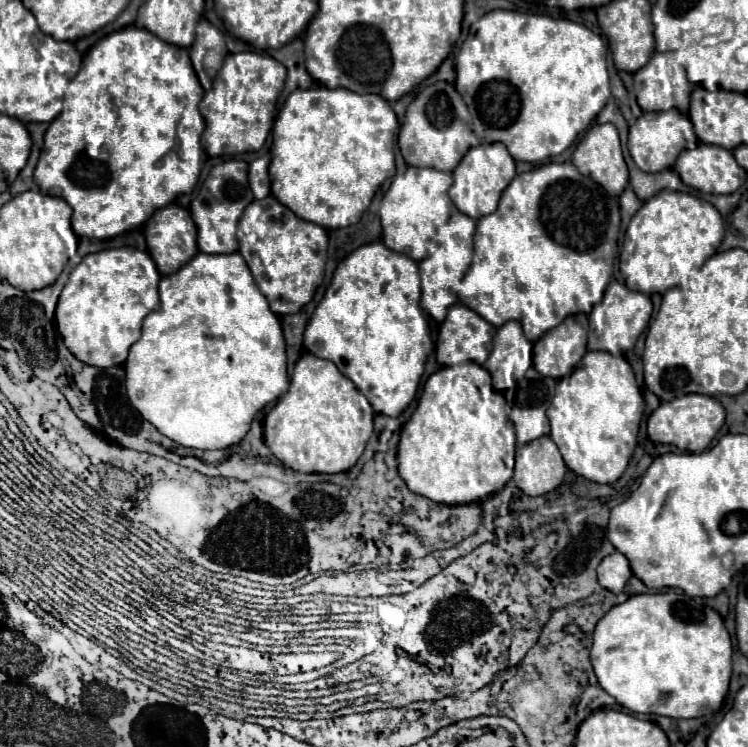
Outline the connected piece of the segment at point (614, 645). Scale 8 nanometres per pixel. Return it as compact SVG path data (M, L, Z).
M683 591L633 595L609 609L593 633L591 663L599 685L633 713L693 719L715 713L729 689L731 637L717 611Z

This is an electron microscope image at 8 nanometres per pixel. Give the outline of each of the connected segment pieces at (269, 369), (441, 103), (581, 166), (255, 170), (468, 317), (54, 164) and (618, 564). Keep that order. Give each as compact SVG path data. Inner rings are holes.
M197 253L177 273L163 277L158 292L161 311L145 317L143 335L125 361L127 397L161 435L183 447L203 451L233 447L247 435L253 417L289 391L281 319L269 309L241 253Z
M437 81L427 85L407 107L407 115L399 131L399 149L409 165L453 171L465 151L475 145L479 145L479 139L471 131L471 115L453 83Z
M611 123L593 125L587 131L587 135L583 137L583 141L577 145L577 149L573 153L573 165L581 171L581 175L589 175L595 183L605 187L605 191L609 191L609 195L619 197L623 193L623 189L627 187L629 171L627 171L627 165L625 165L625 159L623 159L617 127L611 125Z
M267 153L249 165L249 185L255 199L265 199L271 193L271 181L267 173L269 161L271 161L271 155Z
M455 303L453 307L449 307L449 313L445 317L443 322L438 322L438 338L437 338L437 363L439 365L447 365L447 367L453 367L453 365L459 365L459 363L465 363L465 361L473 361L473 363L479 363L483 365L491 353L491 341L493 341L493 327L481 319L473 309L461 305L461 303Z
M125 27L121 31L115 31L97 42L95 47L89 49L89 53L83 57L83 65L81 65L81 71L75 75L75 79L69 83L67 87L67 93L65 93L65 99L63 99L63 110L57 119L51 121L47 133L45 133L45 145L43 145L43 151L41 151L41 157L39 157L39 163L35 167L35 183L37 187L43 191L43 193L49 193L51 189L59 189L61 191L61 197L71 205L73 209L73 215L71 215L71 227L75 234L82 238L93 239L110 239L119 235L119 233L125 233L133 227L139 227L151 213L153 209L161 209L165 207L167 203L171 203L177 195L185 195L185 193L191 193L191 189L195 187L197 179L199 179L199 173L201 173L201 156L203 149L201 146L201 131L205 129L205 123L199 115L199 101L203 99L203 87L193 71L193 65L191 65L191 59L189 59L189 53L187 49L181 49L181 47L173 47L171 43L165 43L163 39L157 39L157 35L145 31L145 29L139 29L139 27ZM125 59L133 59L133 71L137 71L137 79L129 81L129 93L123 97L123 107L115 105L117 109L111 111L111 95L107 93L107 87L111 85L113 89L119 89L119 81L125 73Z
M615 551L613 555L607 555L599 569L597 569L597 577L599 577L599 585L613 591L613 593L621 593L627 579L631 577L631 567L625 555L621 555L619 551Z

